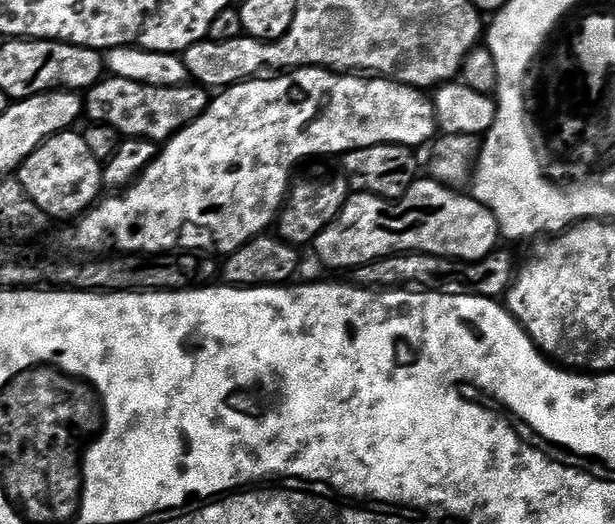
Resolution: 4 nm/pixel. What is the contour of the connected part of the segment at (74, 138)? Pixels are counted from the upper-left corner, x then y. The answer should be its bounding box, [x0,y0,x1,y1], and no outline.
[16,130,103,220]

